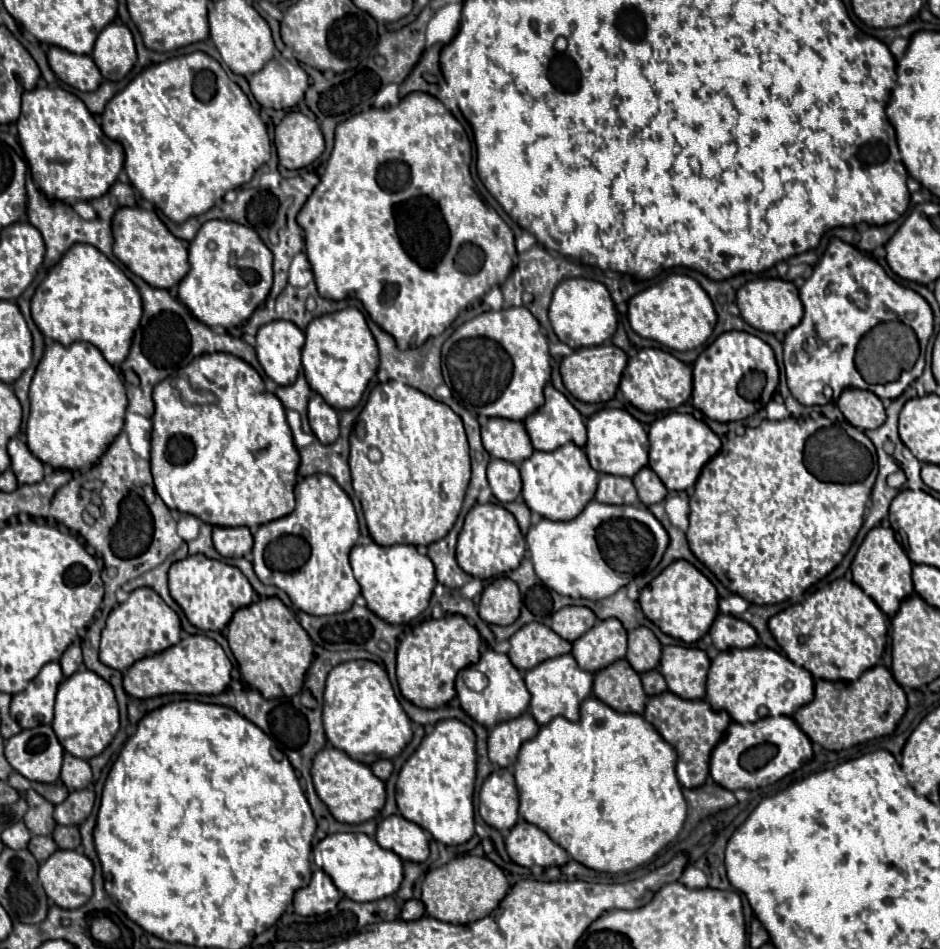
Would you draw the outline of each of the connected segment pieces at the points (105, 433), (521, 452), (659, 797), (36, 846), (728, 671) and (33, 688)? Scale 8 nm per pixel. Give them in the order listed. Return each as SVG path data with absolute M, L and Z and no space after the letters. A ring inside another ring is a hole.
M52 342L36 366L36 374L29 388L30 415L28 416L28 448L38 460L54 468L84 468L92 466L106 450L106 446L118 436L124 426L126 414L126 390L120 374L106 362L102 352L88 342L72 342L68 346Z
M488 418L482 426L482 444L490 456L514 464L524 462L534 452L522 422L506 418Z
M590 696L580 706L578 722L558 716L522 744L514 764L520 816L542 828L586 868L634 870L682 830L686 800L674 766L674 746L662 740L644 716L616 712Z
M32 836L30 838L30 844L28 844L28 850L34 854L34 858L38 862L44 862L56 848L58 846L52 840L52 836Z
M754 646L746 650L726 650L720 652L710 666L706 696L704 700L714 710L726 710L734 722L748 724L764 716L792 716L796 708L808 704L814 698L814 678L812 674L790 662L784 654ZM788 682L792 684L788 688Z
M58 662L44 664L40 674L28 684L28 688L12 696L10 716L22 728L50 724L54 718L54 696L62 678L64 674Z

